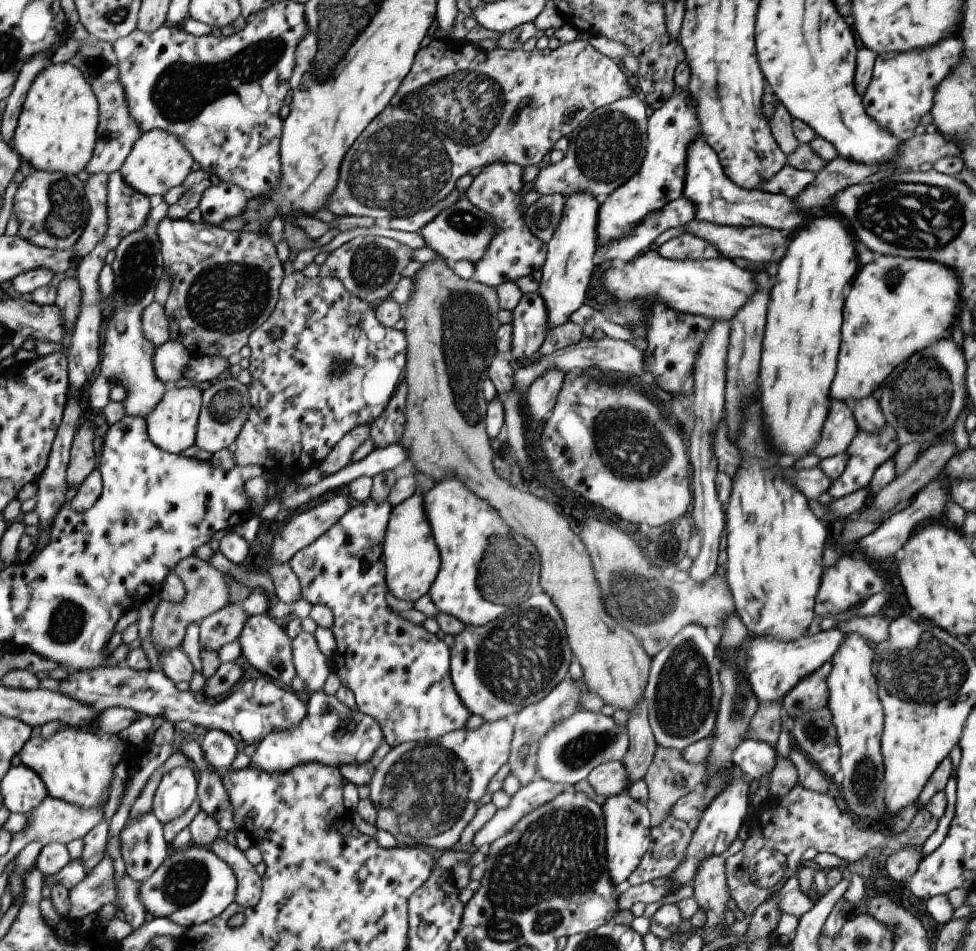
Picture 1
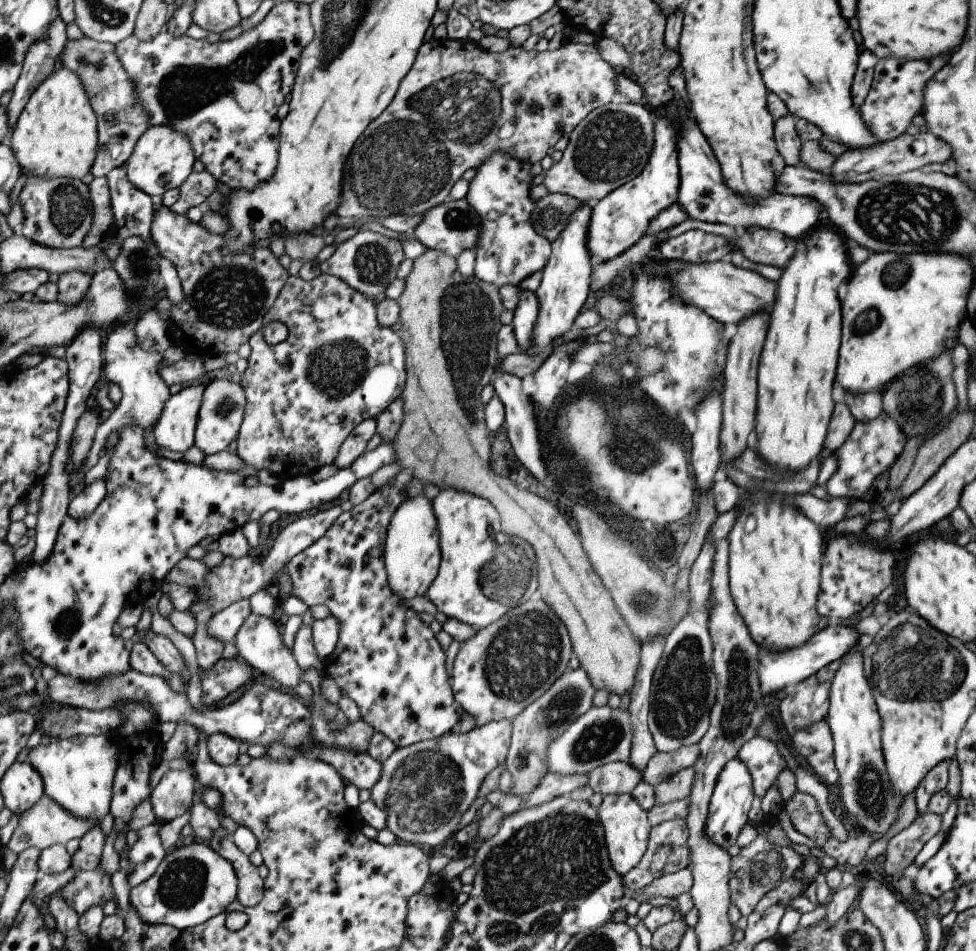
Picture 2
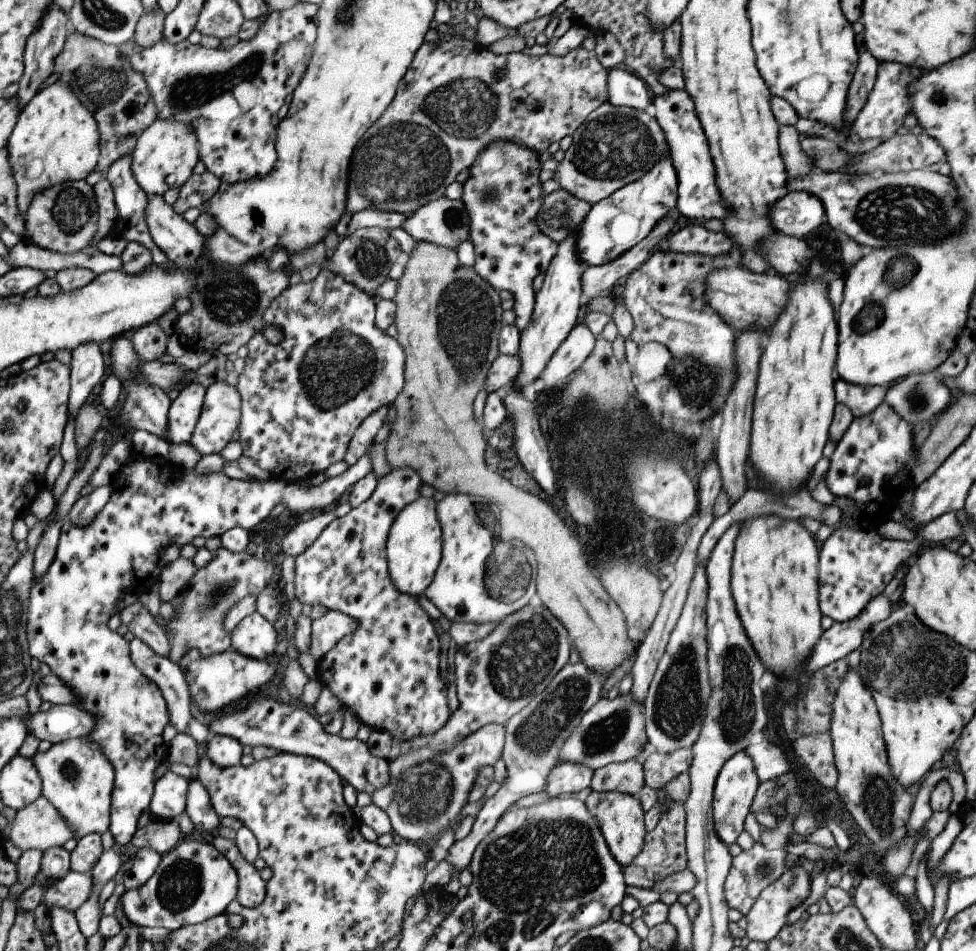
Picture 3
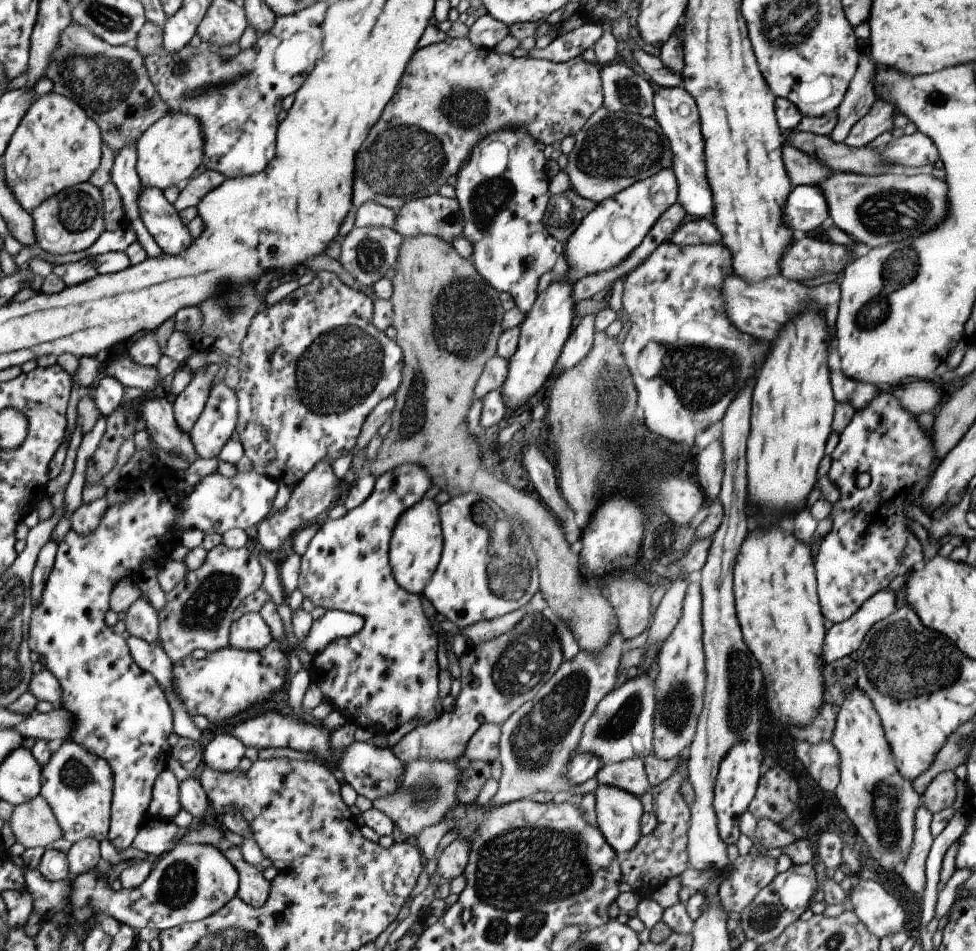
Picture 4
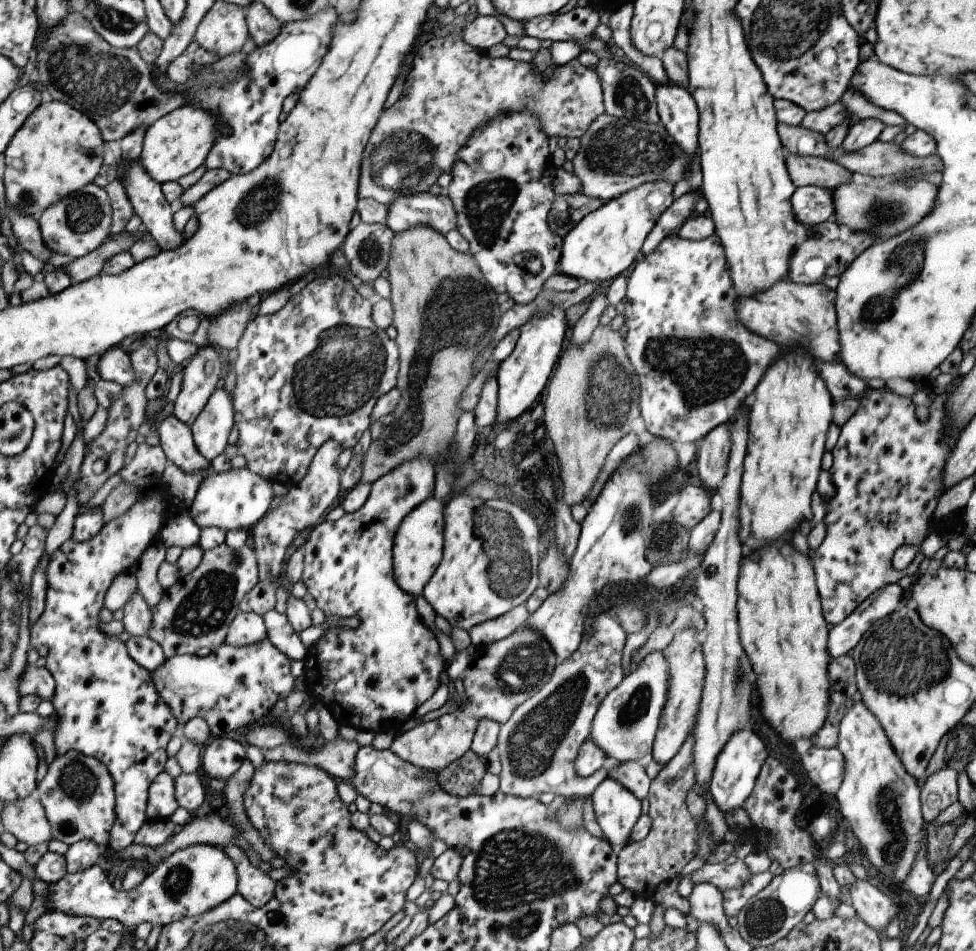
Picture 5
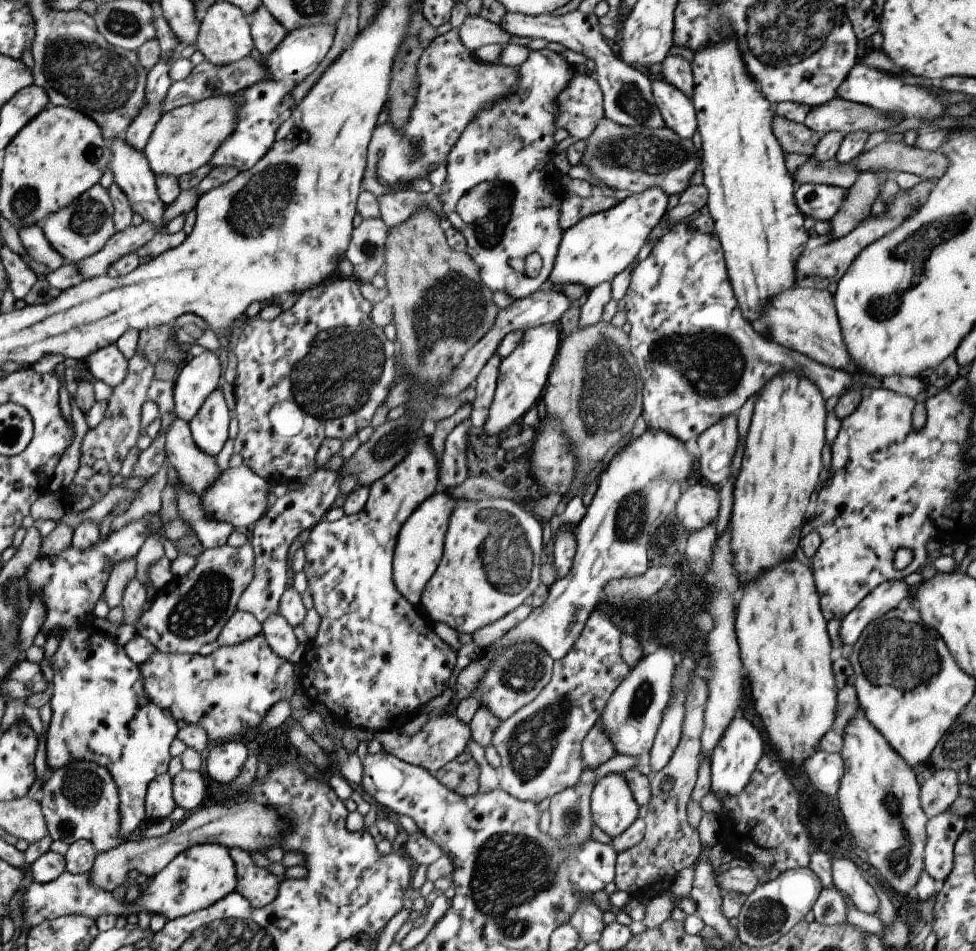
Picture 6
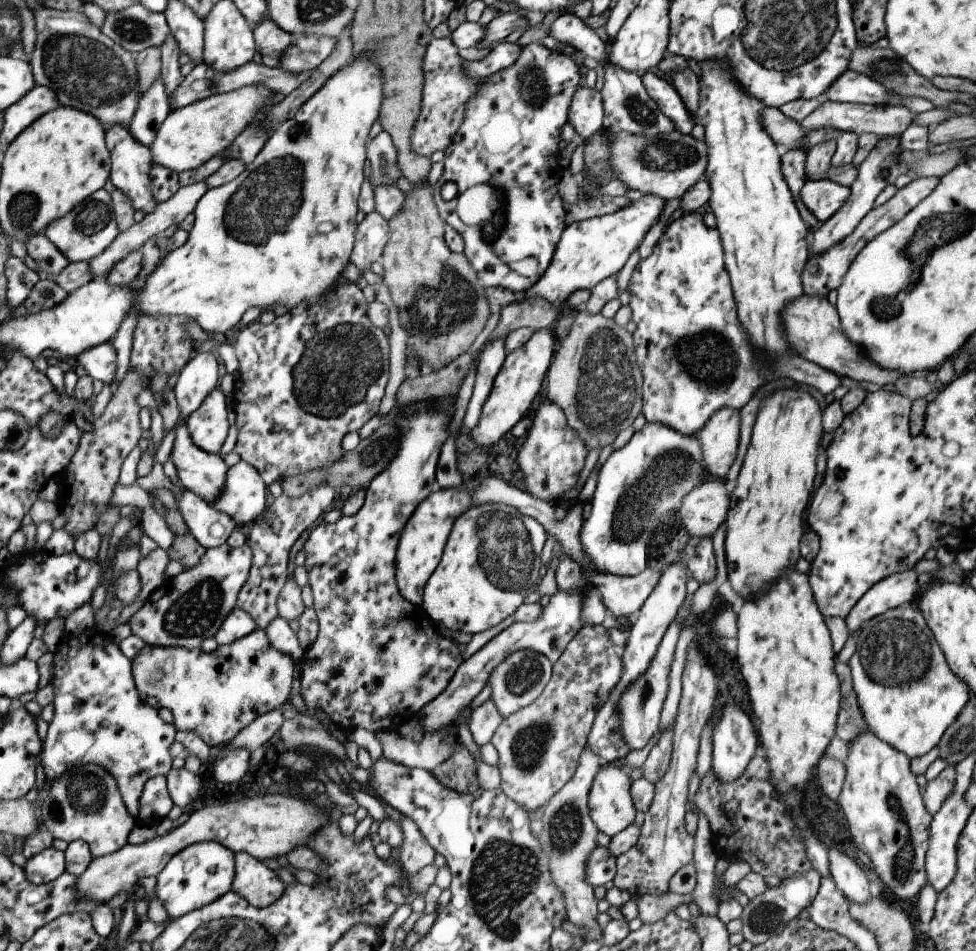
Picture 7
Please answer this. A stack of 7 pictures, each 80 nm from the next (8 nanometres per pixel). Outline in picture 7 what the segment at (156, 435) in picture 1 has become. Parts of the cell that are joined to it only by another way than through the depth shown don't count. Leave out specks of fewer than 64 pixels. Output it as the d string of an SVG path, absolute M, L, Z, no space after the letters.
M209 351L197 353L174 377L172 391L184 421L217 386L217 363Z

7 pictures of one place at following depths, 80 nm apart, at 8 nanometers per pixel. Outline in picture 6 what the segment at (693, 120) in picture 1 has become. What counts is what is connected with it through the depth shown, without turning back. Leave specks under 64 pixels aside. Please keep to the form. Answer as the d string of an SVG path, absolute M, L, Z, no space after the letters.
M653 187L643 192L632 194L603 212L587 215L585 218L579 219L573 226L565 229L558 244L552 271L544 287L549 287L555 292L561 292L558 289L564 284L581 284L586 290L589 290L600 282L609 282L616 274L619 274L636 260L637 252L643 246L647 234L665 214L667 198L668 196L660 188Z

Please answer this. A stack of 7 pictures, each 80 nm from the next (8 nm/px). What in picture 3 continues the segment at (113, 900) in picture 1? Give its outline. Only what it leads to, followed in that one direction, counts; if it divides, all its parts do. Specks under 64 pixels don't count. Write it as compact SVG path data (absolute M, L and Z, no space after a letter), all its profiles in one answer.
M67 872L64 878L51 881L51 886L45 886L43 892L43 904L47 910L51 906L59 906L63 910L74 912L89 898L91 892L92 878L89 873L80 874Z

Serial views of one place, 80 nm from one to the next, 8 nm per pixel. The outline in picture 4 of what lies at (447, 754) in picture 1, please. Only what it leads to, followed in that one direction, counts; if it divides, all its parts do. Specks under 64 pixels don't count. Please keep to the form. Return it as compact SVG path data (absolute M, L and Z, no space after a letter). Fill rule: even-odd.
M483 723L478 730L471 736L467 746L457 760L471 762L490 763L498 758L500 726L494 723ZM420 757L405 762L401 786L396 787L395 792L389 792L387 796L371 801L372 808L383 812L391 820L399 839L411 840L423 827L438 824L448 816L451 808L455 808L458 803L459 772L463 772L463 768L457 766L457 760L442 762Z

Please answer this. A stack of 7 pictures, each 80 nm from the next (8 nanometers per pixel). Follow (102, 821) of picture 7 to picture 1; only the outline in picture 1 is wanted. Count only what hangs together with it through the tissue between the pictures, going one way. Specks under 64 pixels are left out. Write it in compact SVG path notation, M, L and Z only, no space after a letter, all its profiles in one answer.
M64 727L48 738L29 738L19 750L23 766L33 770L49 797L75 804L79 808L104 806L115 764L123 755L123 742L110 733L89 733Z

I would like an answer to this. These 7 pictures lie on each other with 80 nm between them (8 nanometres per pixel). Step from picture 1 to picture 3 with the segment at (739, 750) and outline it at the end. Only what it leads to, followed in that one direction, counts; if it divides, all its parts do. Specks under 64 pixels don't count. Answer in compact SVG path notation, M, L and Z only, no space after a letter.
M766 739L758 744L745 746L743 752L747 752L747 756L751 758L758 784L765 784L769 780L775 781L789 771L789 765L783 753Z

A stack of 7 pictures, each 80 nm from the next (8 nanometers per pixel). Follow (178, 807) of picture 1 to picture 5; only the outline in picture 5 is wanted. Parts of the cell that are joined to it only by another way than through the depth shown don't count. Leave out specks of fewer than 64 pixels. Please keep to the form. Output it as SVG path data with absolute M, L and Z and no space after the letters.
M161 772L149 784L145 817L148 821L167 820L177 808L174 779L165 772Z

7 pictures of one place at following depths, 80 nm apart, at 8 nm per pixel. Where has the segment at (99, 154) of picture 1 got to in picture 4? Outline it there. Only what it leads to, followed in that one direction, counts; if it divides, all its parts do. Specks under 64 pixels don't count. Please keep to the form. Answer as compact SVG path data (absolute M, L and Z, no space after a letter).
M71 22L61 34L43 77L53 83L52 92L67 96L97 124L100 138L111 152L127 144L135 144L153 122L167 113L159 94L147 78L143 57L133 45L113 47L93 36L85 28Z

